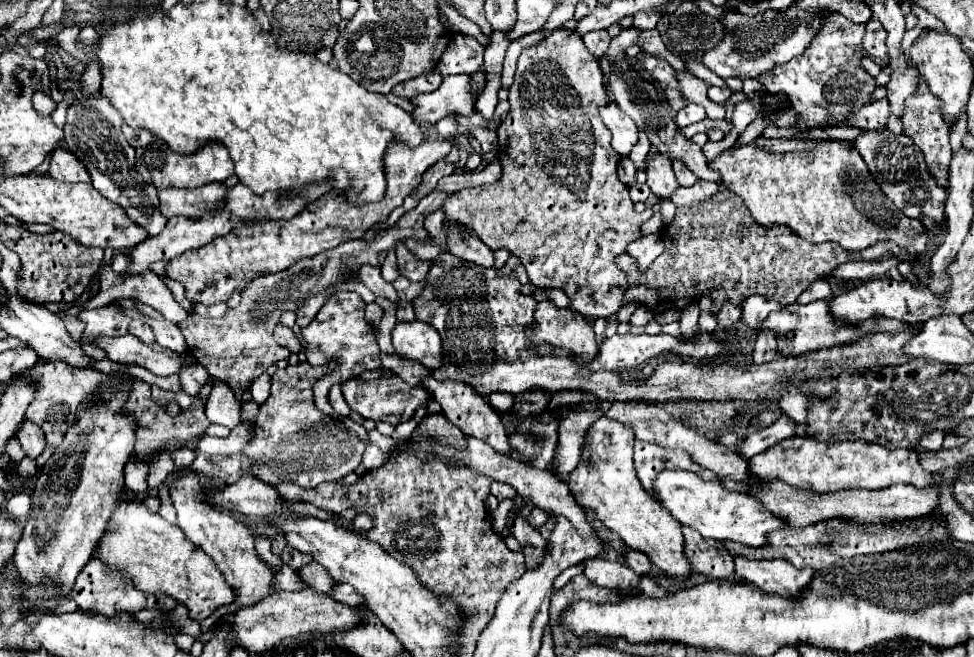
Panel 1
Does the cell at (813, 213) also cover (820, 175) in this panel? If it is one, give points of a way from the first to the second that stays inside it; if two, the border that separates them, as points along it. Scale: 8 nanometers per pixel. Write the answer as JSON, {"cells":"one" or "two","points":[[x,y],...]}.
{"cells":"one","points":[[817,194]]}

